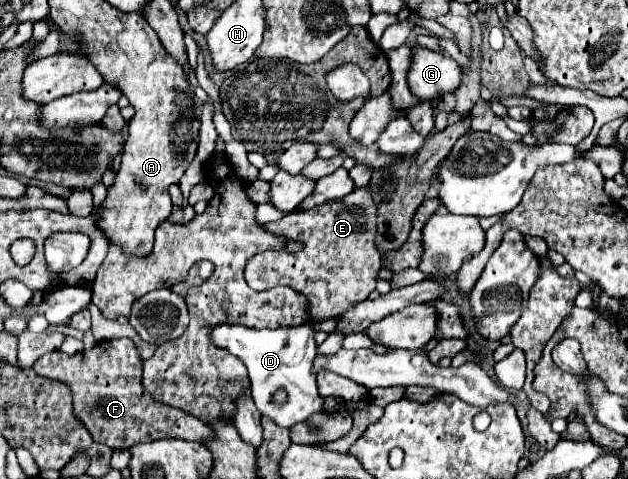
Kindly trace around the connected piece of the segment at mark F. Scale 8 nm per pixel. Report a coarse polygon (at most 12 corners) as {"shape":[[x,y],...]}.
{"shape":[[129,337],[33,363],[65,381],[95,443],[213,441],[193,415],[141,385]]}

